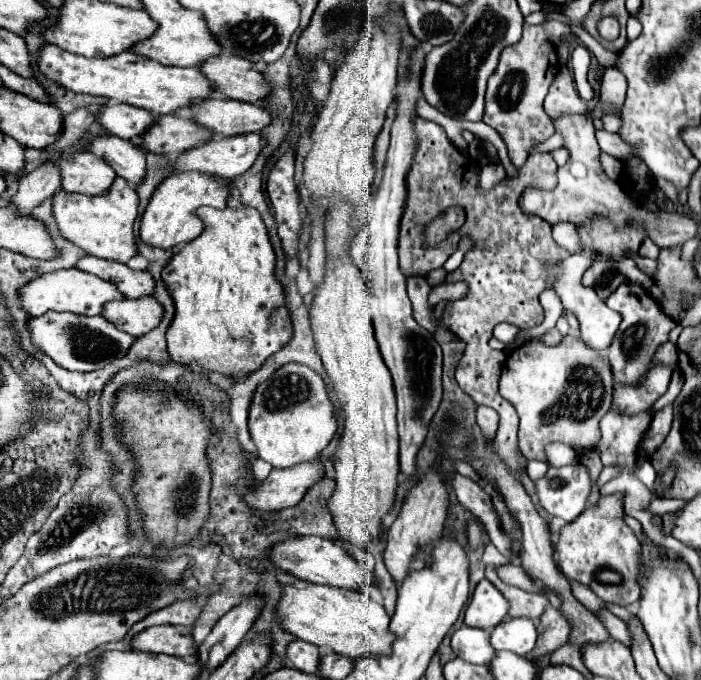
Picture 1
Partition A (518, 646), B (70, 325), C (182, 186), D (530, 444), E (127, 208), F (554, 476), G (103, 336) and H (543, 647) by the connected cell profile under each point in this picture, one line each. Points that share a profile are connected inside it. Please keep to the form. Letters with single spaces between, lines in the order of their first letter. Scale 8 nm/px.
A
B G
C
D
E
F
H

